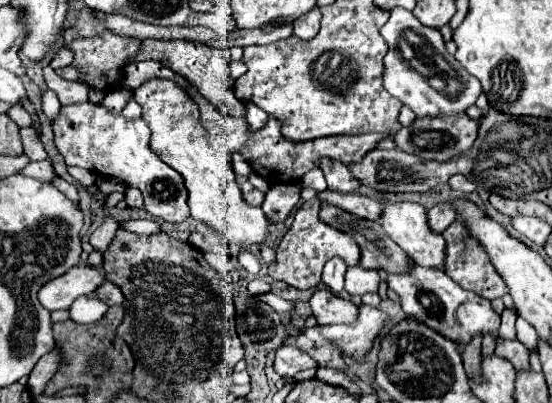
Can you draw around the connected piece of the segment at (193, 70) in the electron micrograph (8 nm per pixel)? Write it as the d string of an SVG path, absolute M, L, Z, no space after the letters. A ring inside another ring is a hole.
M147 39L141 43L141 51L129 59L129 63L139 63L145 59L161 61L165 67L173 69L189 83L197 87L197 91L213 103L227 117L245 117L245 105L233 95L233 79L229 77L229 61L231 53L211 47L191 47L191 43L157 43L157 39Z

